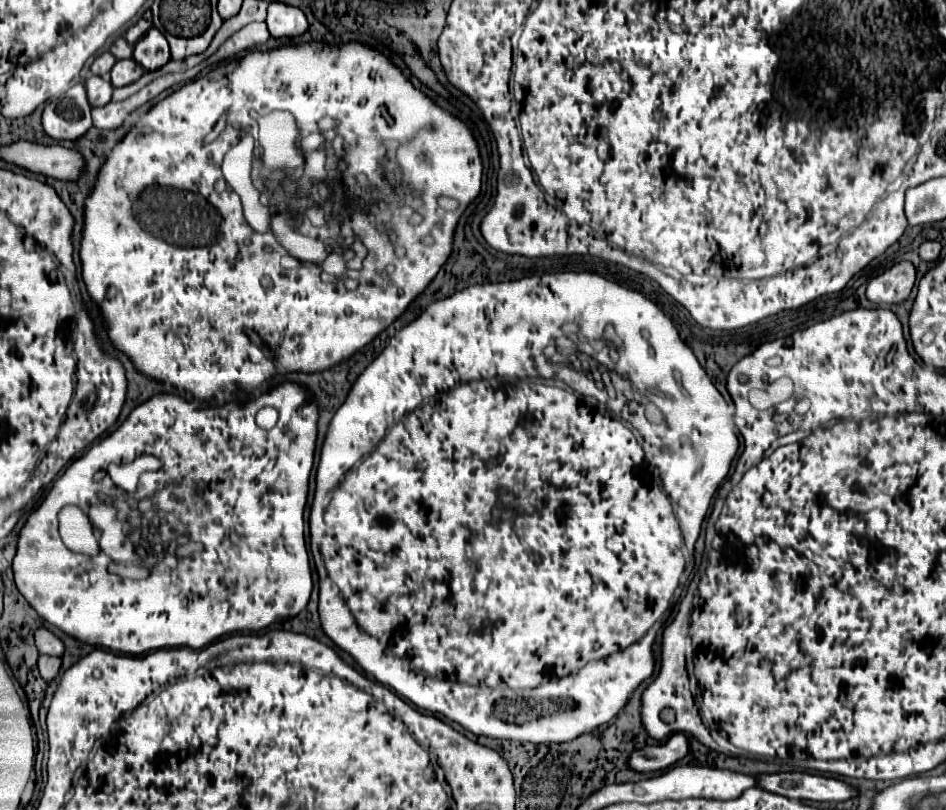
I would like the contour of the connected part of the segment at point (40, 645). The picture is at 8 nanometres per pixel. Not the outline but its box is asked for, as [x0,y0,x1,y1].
[35,626,63,656]

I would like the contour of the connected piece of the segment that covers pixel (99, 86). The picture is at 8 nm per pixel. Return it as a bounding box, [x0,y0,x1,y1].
[85,76,113,106]

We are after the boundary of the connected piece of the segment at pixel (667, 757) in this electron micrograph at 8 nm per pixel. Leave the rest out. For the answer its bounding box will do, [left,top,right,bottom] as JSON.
[629,734,689,772]

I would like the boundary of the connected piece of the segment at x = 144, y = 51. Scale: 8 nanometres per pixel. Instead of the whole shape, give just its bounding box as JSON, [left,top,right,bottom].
[133,28,169,70]

